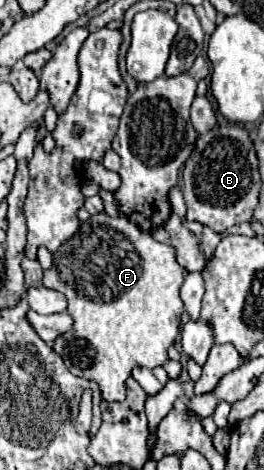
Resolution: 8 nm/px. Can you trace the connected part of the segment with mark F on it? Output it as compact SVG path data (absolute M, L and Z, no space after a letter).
M106 212L90 216L90 220L82 222L78 232L54 252L52 268L44 270L44 286L66 294L68 314L74 318L74 334L58 336L54 340L54 352L60 354L72 374L94 380L100 386L102 400L122 400L126 396L124 380L134 366L152 370L168 360L166 350L178 336L184 310L178 296L184 274L186 270L174 258L174 248L156 242L152 234L138 230L128 218L112 218Z

